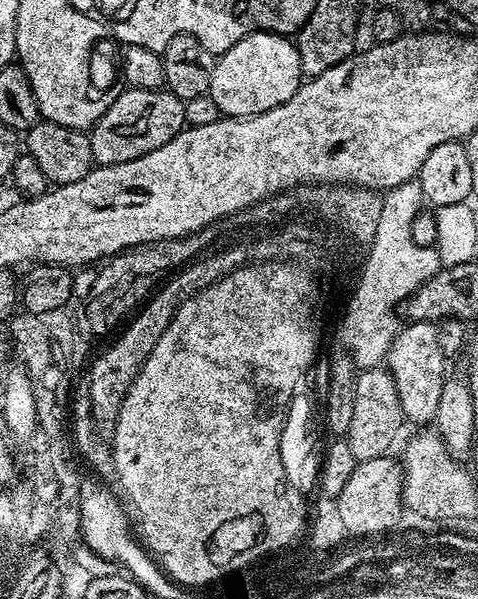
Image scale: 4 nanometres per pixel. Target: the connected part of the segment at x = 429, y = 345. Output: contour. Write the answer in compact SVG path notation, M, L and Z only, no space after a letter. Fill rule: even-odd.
M410 322L403 325L391 342L385 363L396 380L403 415L416 424L433 423L443 382L448 374L447 361L440 352L437 327L431 322Z

